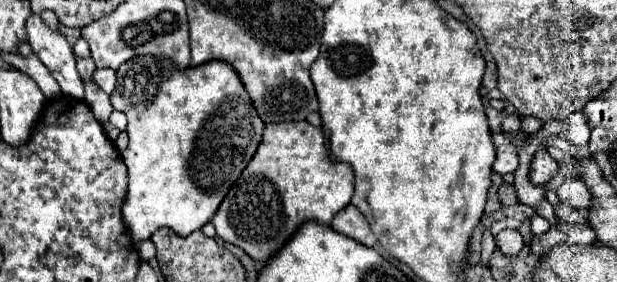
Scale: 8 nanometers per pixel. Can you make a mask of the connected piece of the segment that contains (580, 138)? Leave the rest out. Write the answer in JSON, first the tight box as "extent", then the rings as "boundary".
{"extent":[565,111,589,147],"boundary":[[[579,111],[565,119],[565,131],[567,131],[567,137],[569,137],[571,145],[583,147],[583,145],[589,143],[589,125]]]}

